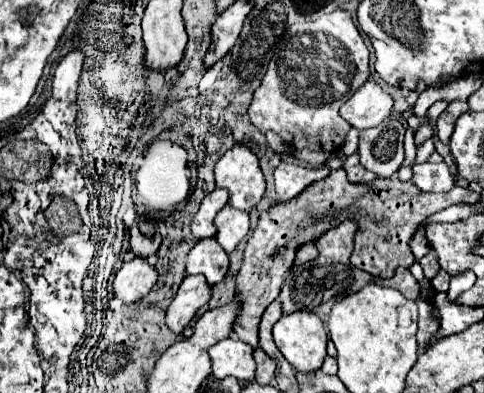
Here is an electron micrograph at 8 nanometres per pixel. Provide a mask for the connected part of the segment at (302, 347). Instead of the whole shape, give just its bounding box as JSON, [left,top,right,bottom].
[274,311,328,373]

